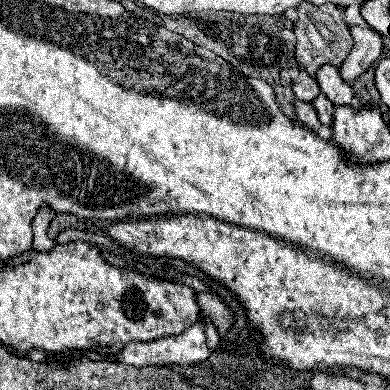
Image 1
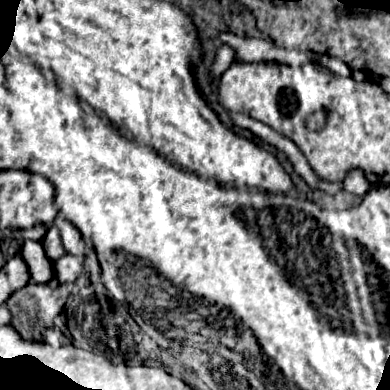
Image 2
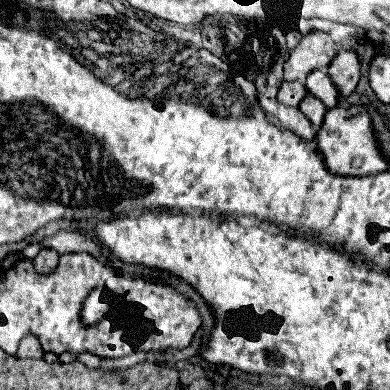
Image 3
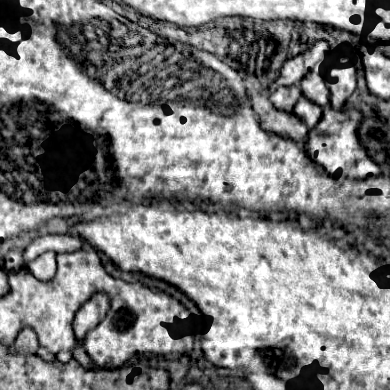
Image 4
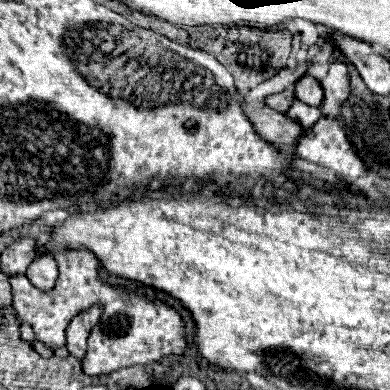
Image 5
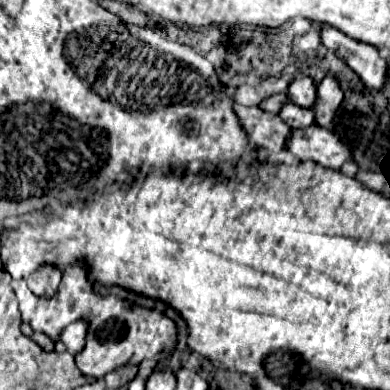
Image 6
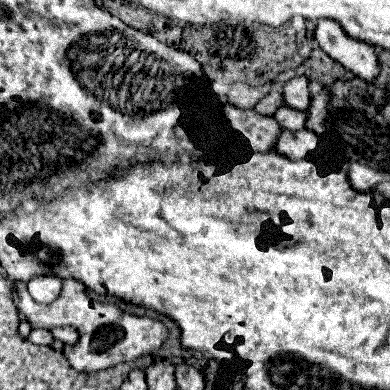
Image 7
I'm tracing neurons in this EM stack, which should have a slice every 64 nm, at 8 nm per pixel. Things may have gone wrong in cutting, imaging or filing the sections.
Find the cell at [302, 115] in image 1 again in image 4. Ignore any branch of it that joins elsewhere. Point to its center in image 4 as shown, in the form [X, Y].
[286, 125]

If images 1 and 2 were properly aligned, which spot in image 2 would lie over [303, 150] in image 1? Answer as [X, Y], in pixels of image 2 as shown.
[79, 209]

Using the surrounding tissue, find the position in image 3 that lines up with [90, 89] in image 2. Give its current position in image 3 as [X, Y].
[325, 268]

